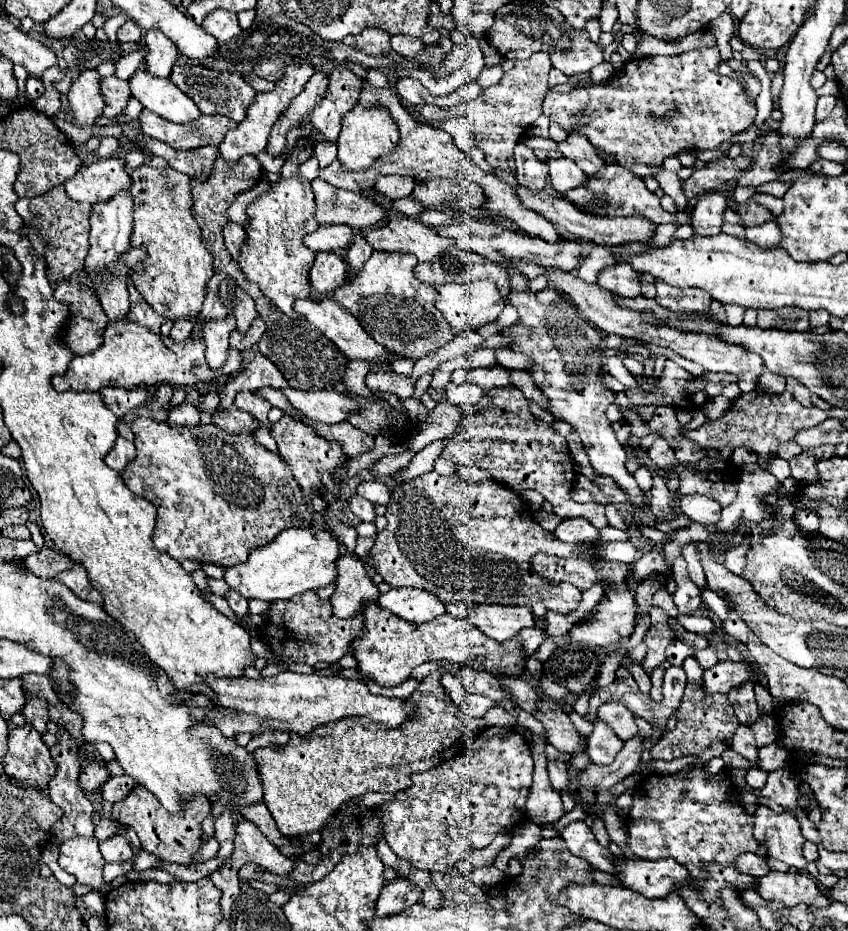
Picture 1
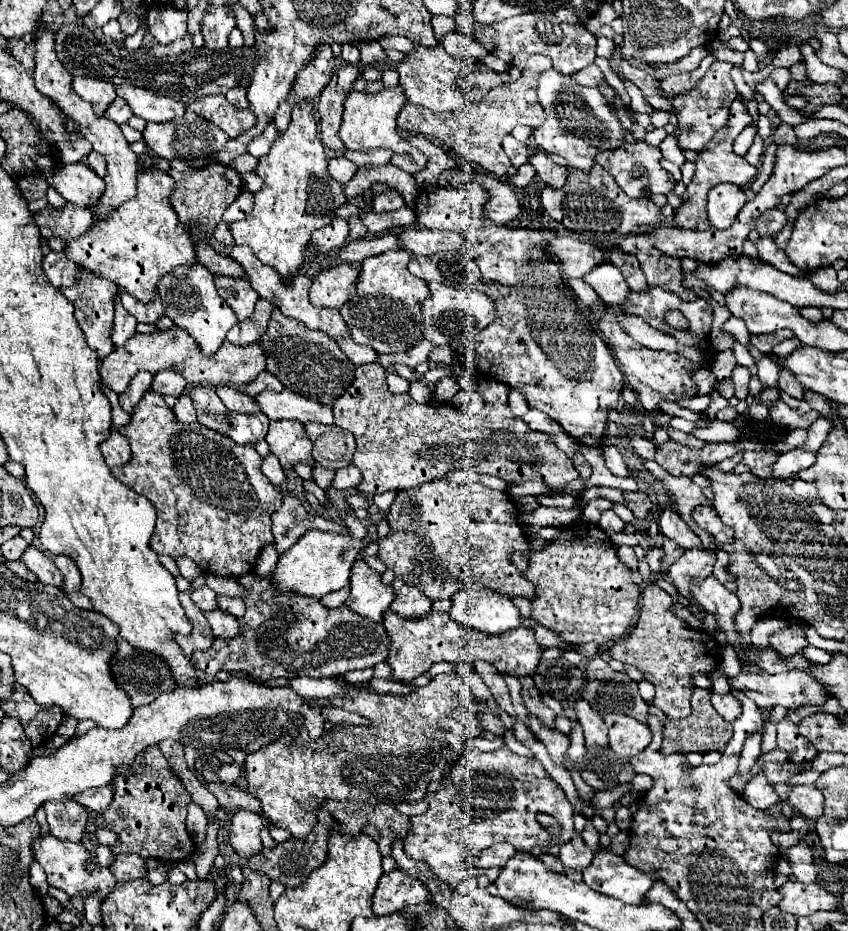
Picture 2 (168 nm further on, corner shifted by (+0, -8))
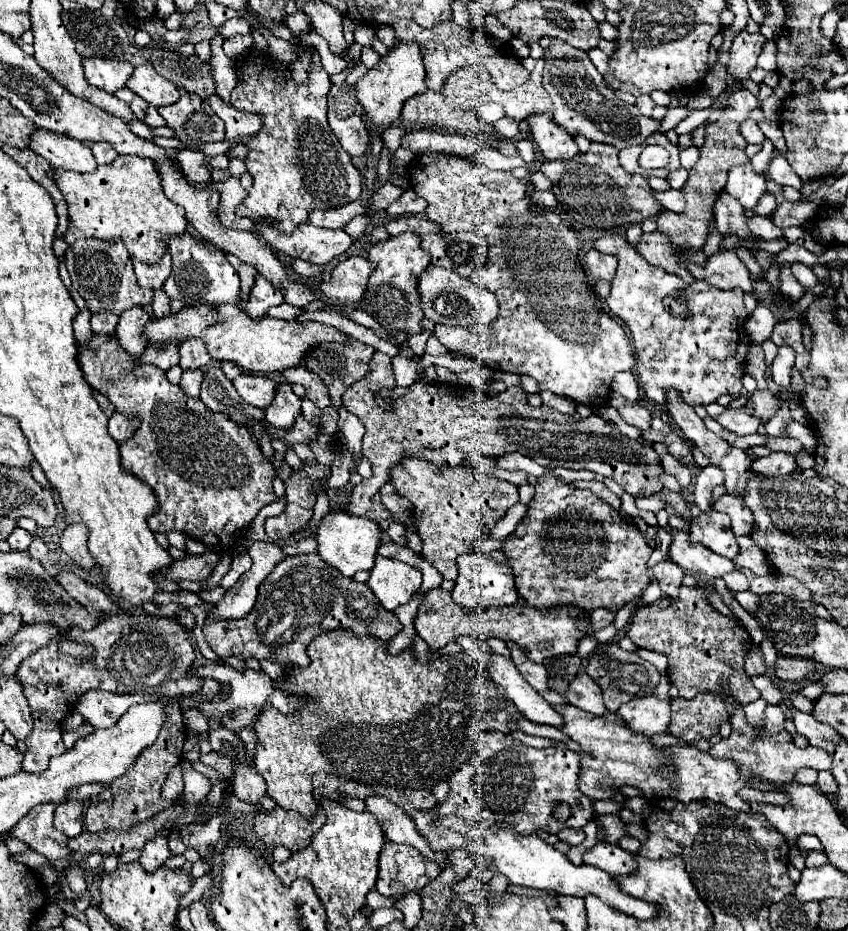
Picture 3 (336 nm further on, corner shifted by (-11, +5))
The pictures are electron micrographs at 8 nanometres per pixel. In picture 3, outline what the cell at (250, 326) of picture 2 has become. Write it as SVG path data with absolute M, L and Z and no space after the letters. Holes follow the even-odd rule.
M257 275L255 287L251 289L251 297L245 305L245 313L251 319L261 319L267 317L269 307L279 305L281 301L283 301L283 293L279 291L279 287L273 287L263 275Z

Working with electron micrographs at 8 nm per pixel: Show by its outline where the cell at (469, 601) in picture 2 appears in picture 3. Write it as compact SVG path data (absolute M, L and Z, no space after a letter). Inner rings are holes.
M471 551L467 555L459 555L457 559L457 569L459 575L455 579L455 589L451 591L453 599L457 605L465 607L465 609L485 609L485 607L505 607L505 605L515 605L519 601L519 593L515 587L515 577L513 573L507 573L503 569L505 565L495 563L491 557Z

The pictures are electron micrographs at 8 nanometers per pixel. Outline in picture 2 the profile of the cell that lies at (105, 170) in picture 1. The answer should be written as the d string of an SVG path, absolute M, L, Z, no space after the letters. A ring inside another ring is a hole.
M84 162L62 164L60 168L46 172L46 180L62 198L80 208L96 204L96 200L100 200L104 194L104 180L96 176L96 172L92 172Z

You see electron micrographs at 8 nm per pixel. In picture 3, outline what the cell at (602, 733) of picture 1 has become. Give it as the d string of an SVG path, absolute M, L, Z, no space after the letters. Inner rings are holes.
M579 673L567 691L569 703L575 707L581 707L583 711L589 711L593 715L605 715L607 707L601 699L601 689L599 685L587 675L587 673Z

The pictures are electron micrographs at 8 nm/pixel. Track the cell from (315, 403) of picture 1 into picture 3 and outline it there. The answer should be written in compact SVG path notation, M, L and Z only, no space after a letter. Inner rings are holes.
M239 375L233 381L233 385L247 403L267 409L267 405L275 399L281 383L277 383L265 375Z

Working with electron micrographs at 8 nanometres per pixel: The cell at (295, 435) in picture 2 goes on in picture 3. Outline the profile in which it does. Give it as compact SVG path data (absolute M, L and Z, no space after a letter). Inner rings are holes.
M283 383L275 395L275 401L265 409L267 423L281 431L291 431L297 417L301 417L301 397L297 397L289 383Z

